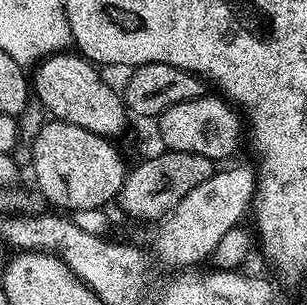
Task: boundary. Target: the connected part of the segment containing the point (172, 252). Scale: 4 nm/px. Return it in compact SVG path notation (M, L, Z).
M226 167L215 170L212 177L208 177L208 181L204 181L200 185L196 185L196 189L192 189L192 193L188 193L188 197L184 197L184 201L180 201L180 205L176 205L176 209L172 209L169 215L165 216L164 222L161 224L162 232L158 235L158 251L166 259L179 259L182 265L198 265L203 261L209 260L214 254L216 245L220 245L224 233L228 233L228 229L239 226L243 222L242 214L246 210L251 210L252 204L256 199L256 171L252 167Z

